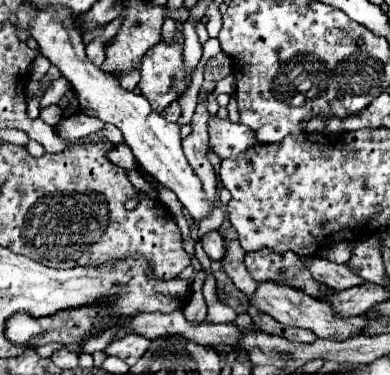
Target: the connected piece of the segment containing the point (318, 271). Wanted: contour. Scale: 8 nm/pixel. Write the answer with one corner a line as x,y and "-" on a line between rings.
307,257
303,261
305,261
305,267
309,269
309,273
313,275
313,279
325,283
329,289
343,291
343,289
351,289
355,285
367,283
357,273
353,273
347,265
337,265
327,259
307,259

